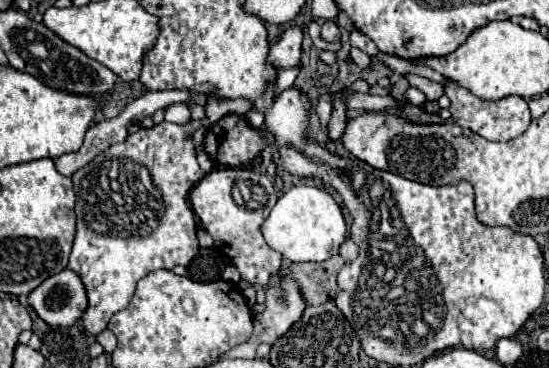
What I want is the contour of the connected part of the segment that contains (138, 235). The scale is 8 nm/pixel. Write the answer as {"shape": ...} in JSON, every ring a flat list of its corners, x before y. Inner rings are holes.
{"shape":[[161,122,153,128,141,128,135,134,129,134,125,142,113,144,105,152,97,154,89,164,79,168,71,180,75,190,75,214,77,214,77,232,73,250,69,256,69,268,81,278,87,290,89,306,81,316,85,336,97,336,109,324,109,318,123,310,129,298,135,294,137,282,159,268,175,268,177,264,187,266,199,250,197,244,197,222,193,208,189,204,189,192,205,176,199,168,197,152,193,146,193,132,197,122,171,124]]}

